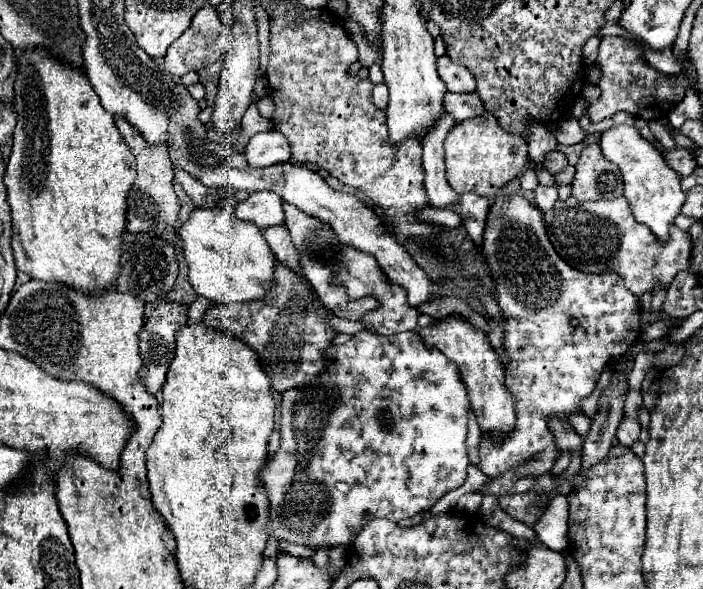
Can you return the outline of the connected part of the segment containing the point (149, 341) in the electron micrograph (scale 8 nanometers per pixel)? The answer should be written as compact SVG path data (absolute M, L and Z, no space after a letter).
M164 302L150 314L148 322L140 330L140 352L144 360L140 368L140 378L148 388L148 392L156 394L158 390L162 390L166 382L166 370L174 358L174 336L180 328L186 326L186 322L188 322L188 306L184 306L182 302Z

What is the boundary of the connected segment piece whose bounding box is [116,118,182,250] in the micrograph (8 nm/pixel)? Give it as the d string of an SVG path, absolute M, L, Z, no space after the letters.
M116 120L116 128L120 130L126 146L132 150L132 154L136 156L136 170L138 170L138 178L136 184L130 192L128 198L128 232L132 234L144 234L144 232L154 232L154 236L164 238L168 244L174 246L174 250L182 248L180 236L178 236L178 212L180 212L180 200L172 188L172 180L174 180L174 166L168 158L168 152L162 146L150 146L148 142L142 140L142 136L126 122L126 120Z

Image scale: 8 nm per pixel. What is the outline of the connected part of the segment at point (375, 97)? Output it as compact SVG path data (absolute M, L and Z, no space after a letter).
M384 82L374 86L374 92L372 92L372 104L374 104L378 110L386 110L386 106L388 106L388 88L386 88Z

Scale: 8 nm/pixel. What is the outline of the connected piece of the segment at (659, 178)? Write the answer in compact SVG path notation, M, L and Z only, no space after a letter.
M620 124L602 132L600 148L604 156L622 172L624 198L632 208L632 216L640 224L646 224L660 242L666 242L670 236L670 226L674 224L674 218L680 214L680 208L686 200L686 192L680 188L680 176L664 162L662 154L646 138L642 138L634 126Z

